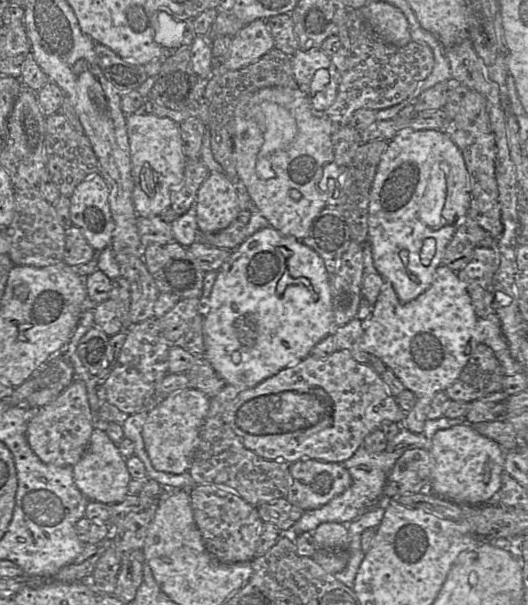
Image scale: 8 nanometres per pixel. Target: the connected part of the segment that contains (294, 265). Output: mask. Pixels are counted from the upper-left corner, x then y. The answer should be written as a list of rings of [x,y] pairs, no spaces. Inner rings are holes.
[[[271,226],[256,231],[230,253],[217,271],[206,304],[202,305],[205,306],[205,358],[227,385],[238,390],[255,387],[280,370],[301,361],[325,336],[334,334],[336,326],[331,297],[331,275],[327,272],[323,259],[301,240],[285,236]],[[280,247],[290,251],[287,259],[279,251]],[[286,269],[293,278],[307,278],[309,287],[303,283],[292,284],[282,295],[278,295],[276,286]]]

